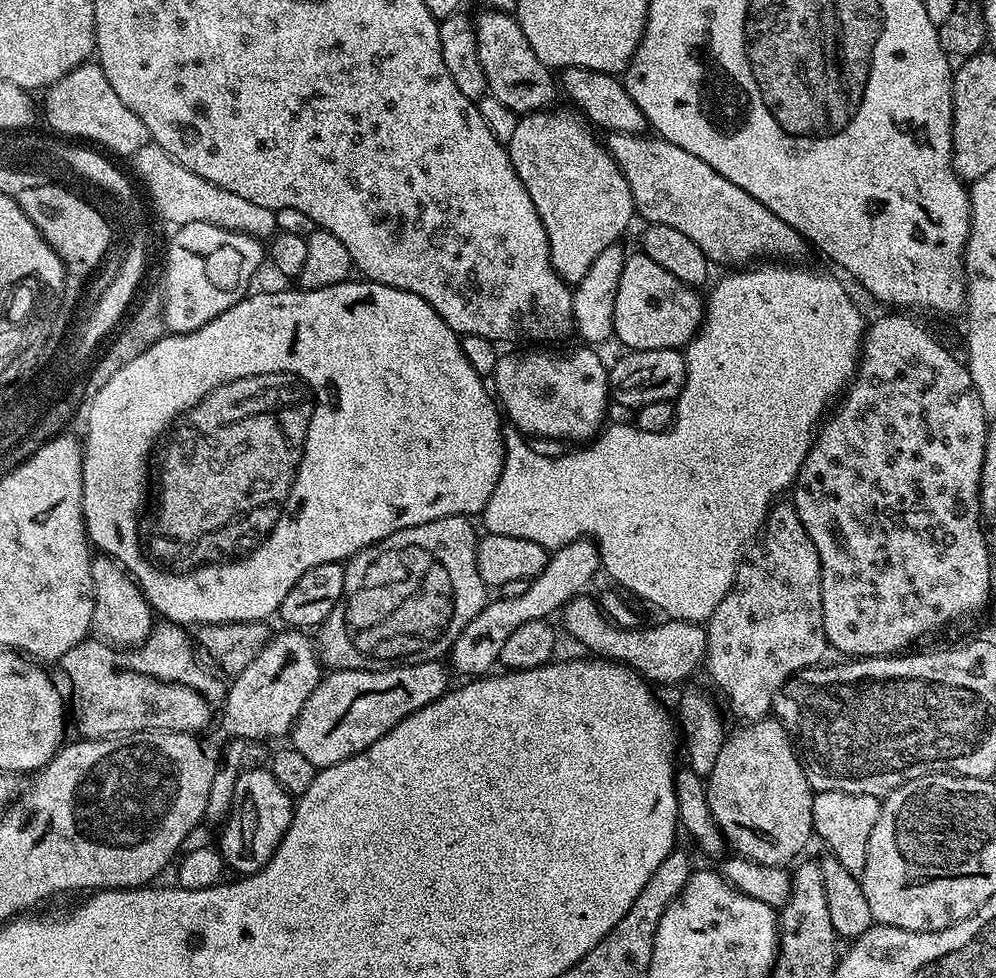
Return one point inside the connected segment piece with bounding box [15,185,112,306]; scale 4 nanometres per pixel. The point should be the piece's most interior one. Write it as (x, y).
(84, 236)

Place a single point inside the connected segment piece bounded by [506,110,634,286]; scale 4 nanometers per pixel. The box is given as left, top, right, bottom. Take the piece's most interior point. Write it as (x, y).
(583, 198)

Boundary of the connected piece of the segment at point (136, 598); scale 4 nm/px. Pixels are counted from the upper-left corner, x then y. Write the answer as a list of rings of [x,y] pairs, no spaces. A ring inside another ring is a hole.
[[[103,554],[92,557],[92,577],[94,578],[94,614],[91,635],[120,650],[131,650],[143,644],[153,630],[154,613],[139,584],[129,576],[119,560],[113,560],[112,557]]]

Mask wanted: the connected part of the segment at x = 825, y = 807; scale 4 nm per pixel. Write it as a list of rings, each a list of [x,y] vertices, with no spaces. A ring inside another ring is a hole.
[[[842,790],[818,792],[812,798],[812,831],[815,839],[828,847],[827,851],[854,877],[859,877],[866,866],[866,846],[870,833],[878,823],[881,797],[870,794],[848,794]]]

